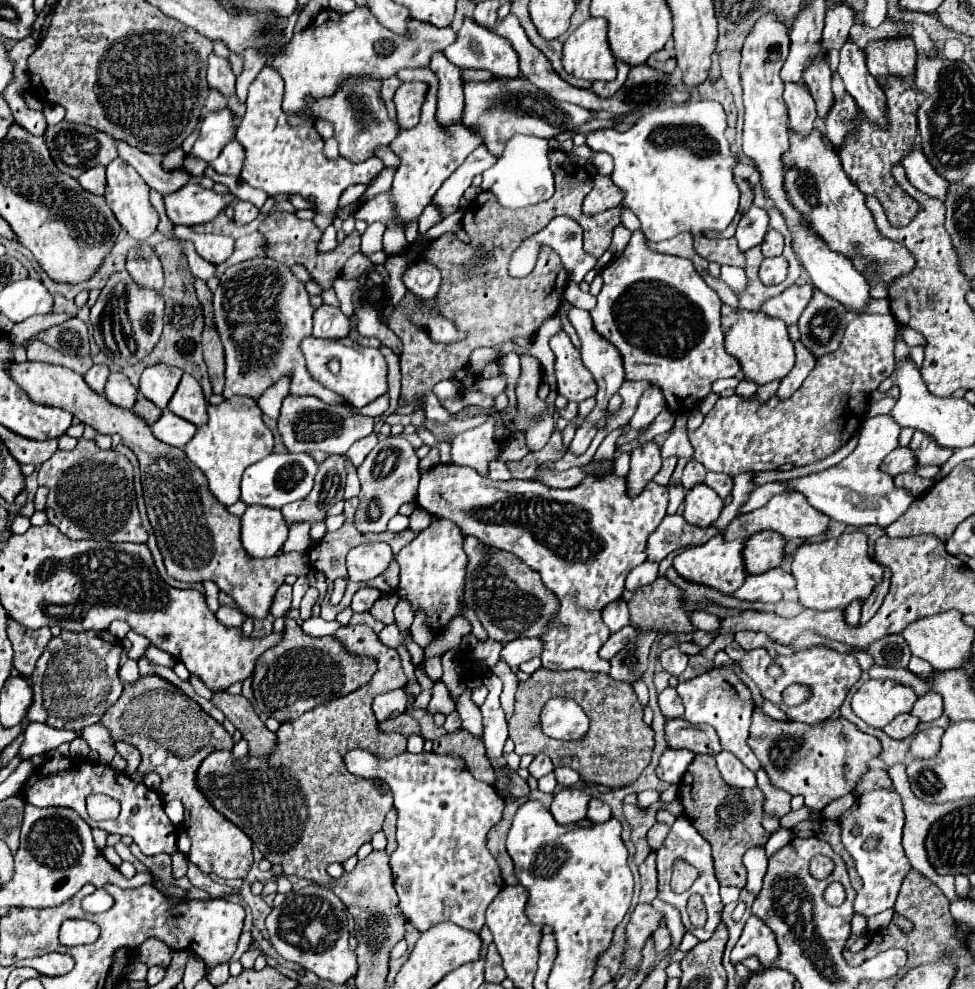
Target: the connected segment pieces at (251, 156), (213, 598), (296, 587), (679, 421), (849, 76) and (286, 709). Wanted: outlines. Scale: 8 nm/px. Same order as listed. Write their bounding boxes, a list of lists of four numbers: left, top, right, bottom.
[[236,65,382,231],[204,585,218,613],[291,576,309,609],[660,413,694,457],[838,39,886,125],[252,617,376,723]]

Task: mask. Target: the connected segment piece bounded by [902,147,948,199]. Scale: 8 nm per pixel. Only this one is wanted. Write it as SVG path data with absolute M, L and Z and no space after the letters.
M916 147L904 161L902 167L906 169L906 175L910 179L910 183L920 189L926 195L944 199L946 191L948 191L948 181L944 177L938 177L938 173L934 173L934 167L926 161L924 153L920 147Z

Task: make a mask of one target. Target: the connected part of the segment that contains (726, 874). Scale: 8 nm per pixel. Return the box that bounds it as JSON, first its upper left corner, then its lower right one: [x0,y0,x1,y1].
[678,755,770,889]

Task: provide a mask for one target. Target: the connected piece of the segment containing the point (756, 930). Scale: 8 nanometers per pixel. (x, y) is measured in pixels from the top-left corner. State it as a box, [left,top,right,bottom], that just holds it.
[730,915,778,967]

